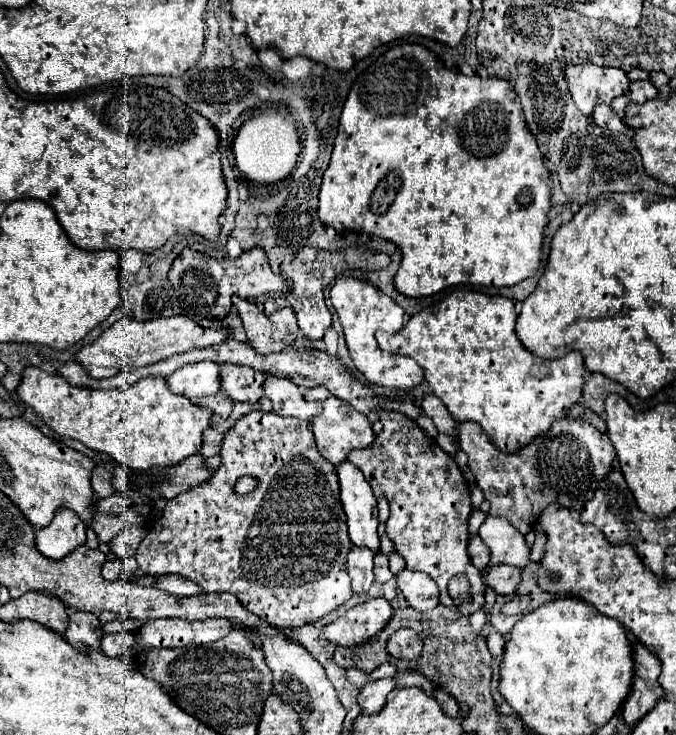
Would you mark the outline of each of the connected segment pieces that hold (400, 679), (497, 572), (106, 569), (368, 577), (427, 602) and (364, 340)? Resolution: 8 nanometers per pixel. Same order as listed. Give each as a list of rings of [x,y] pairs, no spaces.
[[[399,672],[399,674],[395,676],[395,682],[397,682],[399,688],[417,686],[417,688],[425,690],[427,694],[433,694],[433,690],[435,690],[433,684],[431,684],[423,674],[419,674],[419,672]]]
[[[499,564],[483,576],[485,588],[491,588],[495,594],[513,594],[521,578],[521,568]]]
[[[113,558],[113,560],[107,560],[103,564],[103,576],[109,581],[117,580],[121,570],[123,570],[123,560],[121,558]]]
[[[353,546],[347,556],[347,572],[351,576],[353,594],[367,594],[369,586],[375,580],[371,550],[359,550],[357,546]]]
[[[405,568],[401,574],[397,574],[397,584],[409,606],[417,612],[433,610],[439,604],[439,588],[435,582],[431,582],[431,578],[427,578],[427,574]]]
[[[337,278],[331,292],[329,300],[341,320],[345,342],[351,354],[351,360],[355,368],[371,382],[383,388],[395,388],[395,390],[413,390],[423,382],[423,368],[407,358],[407,356],[397,356],[391,352],[379,350],[379,344],[375,340],[375,332],[399,332],[403,326],[403,308],[395,304],[389,296],[385,296],[379,288],[375,288],[369,282],[357,280],[357,278]]]

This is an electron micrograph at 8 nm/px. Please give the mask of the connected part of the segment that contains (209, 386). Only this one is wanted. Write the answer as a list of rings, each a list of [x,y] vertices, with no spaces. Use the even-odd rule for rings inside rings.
[[[197,362],[179,368],[171,378],[167,378],[167,386],[173,394],[181,394],[189,400],[199,396],[211,396],[219,392],[219,364],[215,362]]]

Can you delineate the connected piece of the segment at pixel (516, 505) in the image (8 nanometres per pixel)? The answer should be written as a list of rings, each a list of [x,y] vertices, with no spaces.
[[[563,418],[547,432],[545,438],[537,438],[531,446],[517,454],[501,452],[479,424],[463,422],[459,428],[461,450],[469,456],[469,468],[483,490],[485,500],[491,504],[491,516],[507,518],[521,534],[527,534],[531,524],[551,502],[565,508],[583,510],[585,502],[593,498],[599,480],[613,470],[615,450],[605,434],[599,434],[591,424],[573,418]]]

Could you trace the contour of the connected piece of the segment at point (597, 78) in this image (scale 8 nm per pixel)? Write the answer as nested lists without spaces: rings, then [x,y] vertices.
[[[577,64],[563,66],[563,74],[567,78],[575,106],[585,116],[591,116],[597,104],[611,104],[615,96],[623,96],[629,86],[627,74],[619,68]]]

